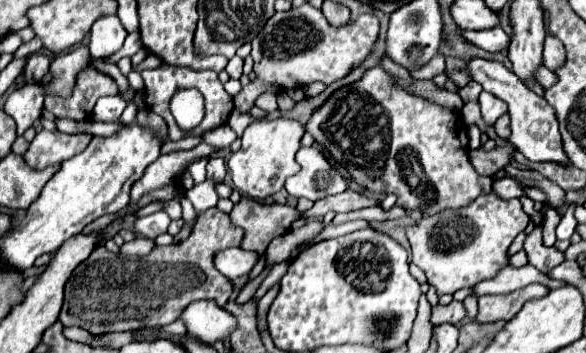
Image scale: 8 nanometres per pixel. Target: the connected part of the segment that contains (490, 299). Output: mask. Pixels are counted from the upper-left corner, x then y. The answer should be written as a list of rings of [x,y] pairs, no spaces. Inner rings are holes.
[[[529,284],[521,290],[515,290],[511,294],[503,294],[503,296],[481,296],[479,298],[479,314],[477,320],[481,324],[493,324],[493,322],[509,322],[527,300],[533,298],[541,298],[549,292],[549,288],[545,288],[543,284]]]

